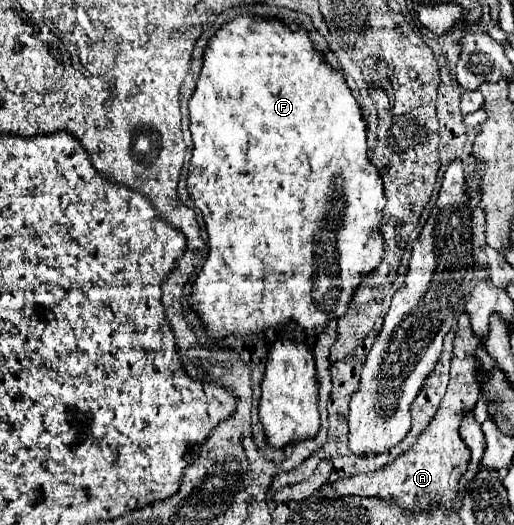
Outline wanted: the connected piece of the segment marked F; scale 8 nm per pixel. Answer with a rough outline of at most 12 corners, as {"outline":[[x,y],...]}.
{"outline":[[237,16],[189,100],[211,344],[311,340],[383,182],[307,30]]}

